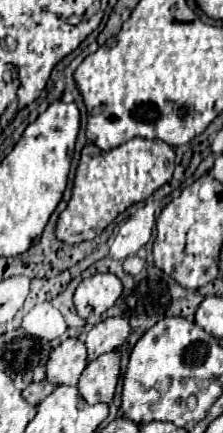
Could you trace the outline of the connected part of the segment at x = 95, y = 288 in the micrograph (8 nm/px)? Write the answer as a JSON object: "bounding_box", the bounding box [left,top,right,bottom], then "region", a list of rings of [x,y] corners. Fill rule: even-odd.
{"bounding_box":[74,273,122,319],"region":[[[96,273],[74,291],[74,307],[82,319],[110,309],[122,293],[122,281],[112,273]]]}

